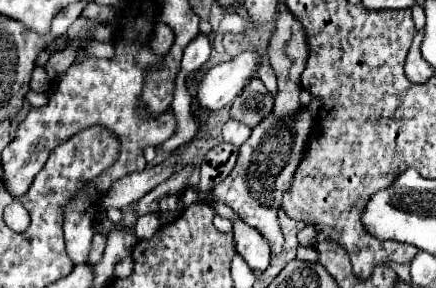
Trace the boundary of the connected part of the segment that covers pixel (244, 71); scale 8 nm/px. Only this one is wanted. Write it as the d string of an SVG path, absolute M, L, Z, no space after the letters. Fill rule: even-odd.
M243 51L227 63L213 65L197 83L197 105L217 111L229 105L249 83L249 73L257 69L257 53Z

